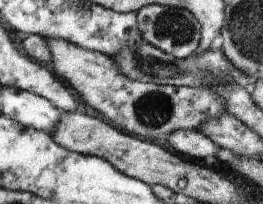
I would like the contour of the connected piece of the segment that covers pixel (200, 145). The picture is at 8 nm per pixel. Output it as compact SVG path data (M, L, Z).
M194 129L176 130L168 137L170 150L176 154L182 154L184 158L194 158L195 161L203 161L208 156L216 156L219 146L216 146L209 136Z

